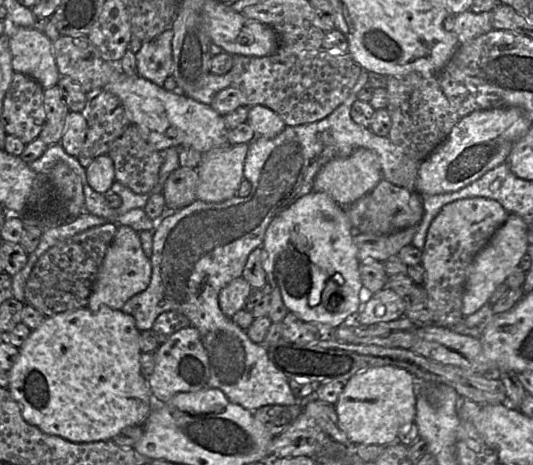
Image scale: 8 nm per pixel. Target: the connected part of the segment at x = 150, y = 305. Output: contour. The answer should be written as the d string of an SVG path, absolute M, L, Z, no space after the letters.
M362 68L347 99L329 116L313 123L286 126L273 138L256 137L248 144L243 173L244 179L252 185L248 196L234 196L223 202L204 202L196 199L189 206L160 218L153 232L150 284L144 291L131 297L121 309L123 313L134 317L139 332L151 330L156 318L164 312L177 311L185 315L190 321L190 326L199 332L208 354L210 375L207 387L221 390L230 402L249 411L267 405L290 406L299 401L290 389L289 380L270 361L266 346L253 343L245 330L222 313L218 302L219 293L232 280L242 276L248 256L254 249L261 247L272 220L298 199L313 191L316 174L331 159L347 157L357 148L373 150L379 157L383 179L393 183L395 170L400 167L404 152L388 137L376 135L370 128L358 125L351 118L352 105L358 99L360 90L367 85L368 72Z

